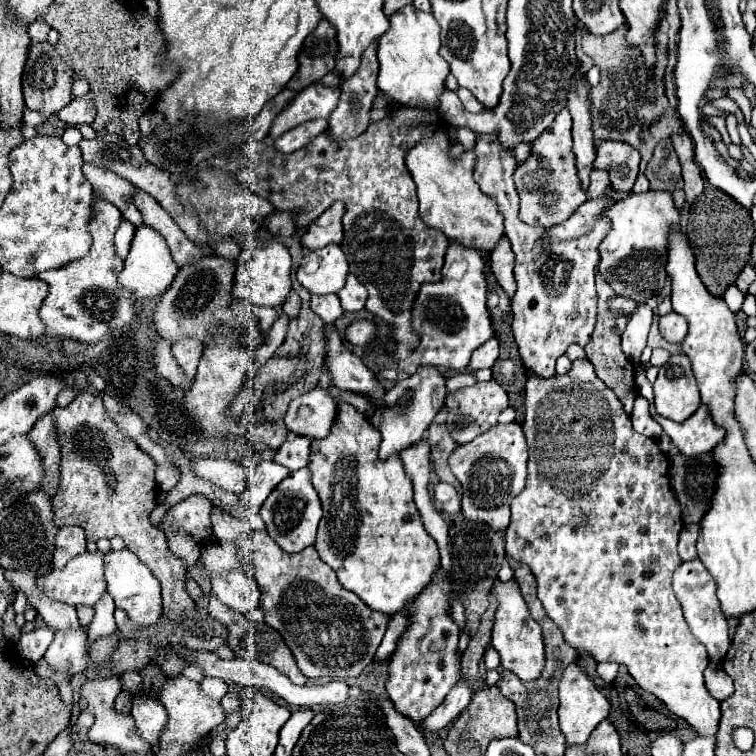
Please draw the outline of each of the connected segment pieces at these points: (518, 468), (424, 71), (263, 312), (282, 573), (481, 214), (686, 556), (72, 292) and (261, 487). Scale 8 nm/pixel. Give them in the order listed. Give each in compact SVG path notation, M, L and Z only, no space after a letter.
M497 423L475 437L475 441L459 445L449 457L449 467L461 483L461 511L465 519L503 533L511 519L511 499L523 491L527 479L527 443L521 425Z
M407 5L393 13L389 23L389 31L379 39L377 45L379 91L405 107L437 109L439 93L443 91L443 83L449 73L449 65L439 57L439 23L431 13L419 11L415 5Z
M254 305L253 314L259 321L260 333L261 337L263 337L263 339L261 339L261 345L263 345L271 329L271 326L278 318L278 313L276 309L273 309L271 307L261 307Z
M265 529L245 533L233 543L237 547L239 557L245 561L245 569L255 577L261 589L261 611L265 613L265 623L281 633L305 677L351 679L357 677L373 661L375 651L383 639L389 615L371 611L357 595L353 595L343 587L339 591L335 571L331 571L331 567L327 567L319 559L315 547L307 547L295 555L287 555L281 547L273 543L273 539L267 535Z
M439 131L435 137L423 139L407 153L407 169L417 185L419 215L429 227L443 231L451 241L461 241L465 247L475 247L477 251L491 251L503 235L503 217L495 199L481 193L473 181L475 153L463 153L457 161L447 155L455 140L453 131Z
M687 525L681 531L681 537L679 537L679 555L681 555L683 561L697 559L697 549L695 549L697 535L699 535L699 525Z
M93 199L93 217L91 217L91 235L93 247L91 251L61 269L43 271L37 277L45 279L49 285L49 293L43 299L39 315L45 323L43 341L49 339L73 339L81 343L99 343L115 329L129 327L137 321L137 307L135 297L129 291L119 287L117 275L123 269L123 259L115 255L113 235L121 223L121 211L103 199Z
M261 461L257 465L255 473L249 477L249 483L247 483L249 487L241 495L241 501L253 513L259 513L261 503L269 497L269 493L275 489L275 485L285 479L287 473L289 473L289 469L279 465L279 463L275 463L275 461Z

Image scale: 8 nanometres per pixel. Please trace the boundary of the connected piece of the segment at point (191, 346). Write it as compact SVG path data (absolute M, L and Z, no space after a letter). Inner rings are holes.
M181 339L181 341L173 343L171 353L177 359L177 363L183 367L183 373L189 379L193 379L195 373L197 373L197 365L201 361L203 343L199 343L197 339Z

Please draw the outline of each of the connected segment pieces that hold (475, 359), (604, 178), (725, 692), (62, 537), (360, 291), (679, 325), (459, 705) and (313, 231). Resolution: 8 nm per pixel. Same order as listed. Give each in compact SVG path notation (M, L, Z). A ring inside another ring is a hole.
M489 339L487 343L483 343L483 347L477 347L473 351L469 367L473 371L485 369L485 367L493 367L493 363L497 361L497 355L499 355L499 343L497 343L497 339Z
M597 169L597 171L591 173L591 185L589 185L587 195L589 195L589 197L601 197L601 195L609 189L609 185L611 185L611 183L609 183L607 171Z
M711 663L705 671L705 681L707 681L707 691L717 699L723 701L731 695L733 691L733 681L729 679L729 675L723 671L723 667L719 663Z
M61 527L61 531L55 535L55 543L55 567L65 567L69 559L85 553L85 537L81 527Z
M355 275L347 277L345 287L337 293L341 299L341 307L345 311L361 311L367 301L367 289L355 279Z
M677 313L663 315L659 319L659 331L669 343L681 343L687 335L687 321Z
M463 673L459 675L459 683L447 693L447 699L423 721L423 727L427 731L439 731L447 723L451 723L471 701L471 687L467 687L467 679L463 679Z
M333 203L315 223L311 223L301 237L301 245L309 251L321 249L329 243L341 243L343 241L343 225L341 225L341 215L343 215L343 203Z

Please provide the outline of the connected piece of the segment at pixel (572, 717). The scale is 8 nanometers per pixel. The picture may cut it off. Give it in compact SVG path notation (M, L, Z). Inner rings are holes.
M577 663L567 665L567 669L561 675L559 681L559 727L565 735L567 745L581 745L589 739L591 731L609 715L609 703L607 699L597 691L597 687L591 683L591 679L583 673L583 669Z

